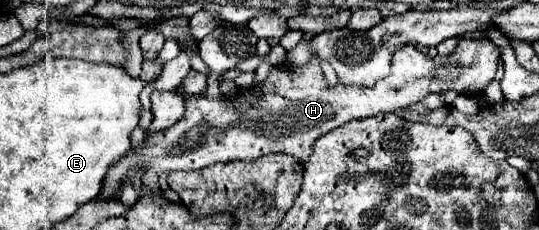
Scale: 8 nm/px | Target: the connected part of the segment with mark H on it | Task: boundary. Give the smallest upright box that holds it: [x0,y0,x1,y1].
[97,40,501,200]

